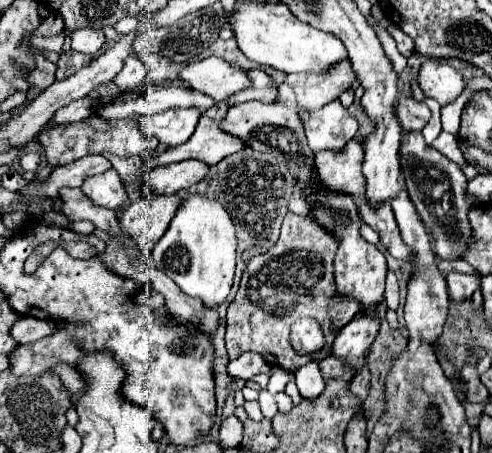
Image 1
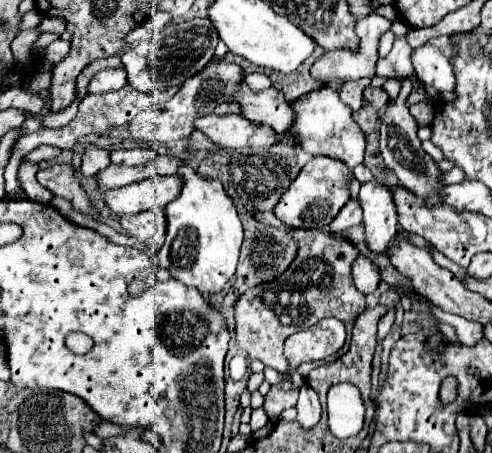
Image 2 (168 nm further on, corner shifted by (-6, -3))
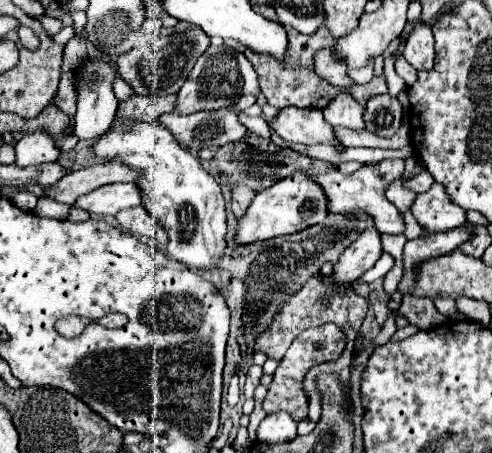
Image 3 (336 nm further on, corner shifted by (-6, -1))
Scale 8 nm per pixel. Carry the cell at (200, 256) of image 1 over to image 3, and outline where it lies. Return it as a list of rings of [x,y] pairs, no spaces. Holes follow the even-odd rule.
[[[136,122],[128,128],[110,128],[94,144],[94,152],[106,158],[122,158],[128,166],[144,170],[144,176],[138,180],[142,186],[142,204],[144,208],[154,206],[158,210],[158,222],[170,236],[166,248],[168,258],[198,270],[214,270],[224,260],[228,220],[222,188],[202,168],[198,158],[184,150],[160,122]]]

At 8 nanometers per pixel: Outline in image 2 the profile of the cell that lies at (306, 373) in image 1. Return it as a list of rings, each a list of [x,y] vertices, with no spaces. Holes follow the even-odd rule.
[[[304,384],[300,388],[300,398],[298,398],[296,410],[298,410],[296,420],[298,420],[300,426],[314,428],[314,424],[320,422],[322,408],[320,408],[320,402],[318,402],[318,394],[308,384]]]

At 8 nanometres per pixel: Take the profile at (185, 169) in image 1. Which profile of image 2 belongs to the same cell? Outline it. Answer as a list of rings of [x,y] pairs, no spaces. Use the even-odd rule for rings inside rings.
[[[154,176],[136,184],[128,184],[104,194],[104,204],[116,214],[138,214],[152,208],[164,208],[180,194],[178,176]]]

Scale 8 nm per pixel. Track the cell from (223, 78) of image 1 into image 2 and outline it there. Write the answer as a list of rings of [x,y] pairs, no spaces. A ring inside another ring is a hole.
[[[240,84],[240,94],[236,96],[236,102],[240,102],[242,114],[250,122],[266,124],[276,134],[282,134],[294,126],[296,112],[292,112],[292,106],[284,100],[284,94],[276,88],[254,94],[246,84]]]

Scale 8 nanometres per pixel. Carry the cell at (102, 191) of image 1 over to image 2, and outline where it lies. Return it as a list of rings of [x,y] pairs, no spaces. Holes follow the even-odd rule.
[[[94,144],[86,146],[84,156],[82,156],[82,174],[88,178],[94,178],[102,168],[106,168],[110,164],[110,152],[96,148]]]

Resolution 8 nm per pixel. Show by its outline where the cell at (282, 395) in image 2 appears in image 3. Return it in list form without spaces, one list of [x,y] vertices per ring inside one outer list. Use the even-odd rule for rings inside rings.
[[[324,324],[318,328],[308,328],[304,332],[300,332],[294,342],[290,344],[288,352],[284,354],[284,358],[280,360],[280,366],[274,372],[274,380],[268,388],[268,396],[264,398],[264,412],[272,414],[272,412],[288,412],[294,420],[302,420],[308,414],[308,406],[306,406],[306,396],[302,392],[302,380],[306,376],[306,372],[314,366],[320,364],[324,360],[336,360],[342,350],[346,346],[346,336],[344,332],[334,326],[334,324]]]

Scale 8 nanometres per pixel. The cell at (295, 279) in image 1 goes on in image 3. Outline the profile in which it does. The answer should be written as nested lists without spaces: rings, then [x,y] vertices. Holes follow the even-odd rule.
[[[314,274],[310,276],[310,280],[298,290],[294,292],[282,306],[280,306],[280,312],[276,314],[276,318],[272,320],[272,324],[260,332],[256,336],[256,342],[254,342],[254,350],[262,350],[268,354],[268,358],[274,358],[274,360],[282,360],[284,352],[288,350],[288,346],[292,344],[292,340],[296,338],[296,334],[300,334],[302,330],[306,330],[308,326],[322,326],[326,322],[334,322],[336,326],[340,326],[346,336],[348,336],[348,342],[356,338],[356,332],[358,328],[362,326],[362,320],[368,312],[368,300],[358,296],[354,292],[352,286],[344,288],[344,286],[336,286],[332,284],[332,276],[322,276],[322,274]]]

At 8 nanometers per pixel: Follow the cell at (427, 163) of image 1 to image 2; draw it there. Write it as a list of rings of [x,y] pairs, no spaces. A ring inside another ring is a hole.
[[[398,96],[386,108],[384,116],[380,118],[380,152],[382,152],[382,158],[384,158],[386,166],[390,170],[394,170],[394,174],[398,176],[398,180],[402,182],[404,188],[408,188],[410,192],[414,192],[416,196],[420,196],[426,204],[436,206],[436,204],[440,204],[440,198],[436,196],[436,192],[438,192],[438,188],[444,186],[442,182],[438,182],[438,178],[440,178],[442,172],[436,168],[434,160],[422,150],[420,140],[416,136],[416,130],[418,130],[418,124],[410,116],[410,112],[408,112],[406,98]]]

